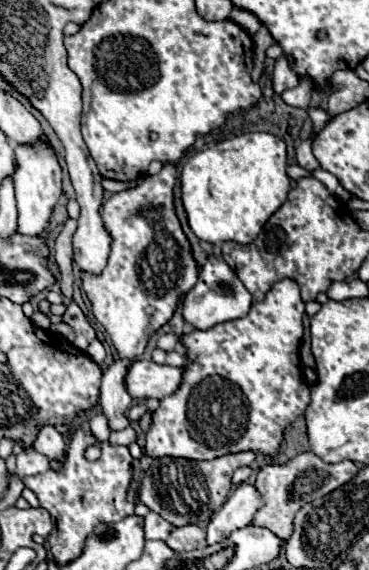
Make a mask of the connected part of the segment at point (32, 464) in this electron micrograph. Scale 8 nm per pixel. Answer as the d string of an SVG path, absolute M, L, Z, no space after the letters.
M24 449L22 453L18 453L18 461L16 461L16 473L18 477L26 477L26 475L38 475L50 469L50 459L42 453L30 453L30 449Z

